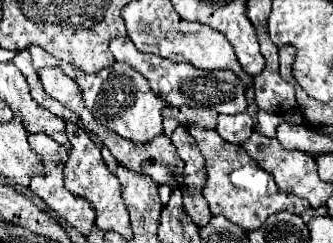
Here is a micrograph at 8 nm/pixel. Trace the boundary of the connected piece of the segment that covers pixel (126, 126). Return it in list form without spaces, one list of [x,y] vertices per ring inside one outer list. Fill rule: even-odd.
[[[27,46],[31,58],[33,58],[33,68],[39,72],[41,68],[53,66],[53,64],[61,64],[63,72],[67,76],[71,76],[77,86],[81,88],[81,96],[85,102],[85,108],[89,108],[89,112],[93,114],[93,118],[97,122],[101,122],[103,126],[107,126],[109,130],[113,130],[115,134],[135,142],[135,144],[145,144],[149,140],[153,140],[155,136],[163,134],[163,116],[161,110],[167,106],[151,88],[149,82],[135,72],[131,66],[115,62],[107,68],[103,68],[97,74],[83,74],[81,70],[75,70],[69,62],[61,62],[61,60],[53,60],[51,54],[47,54],[43,48],[39,46]]]

